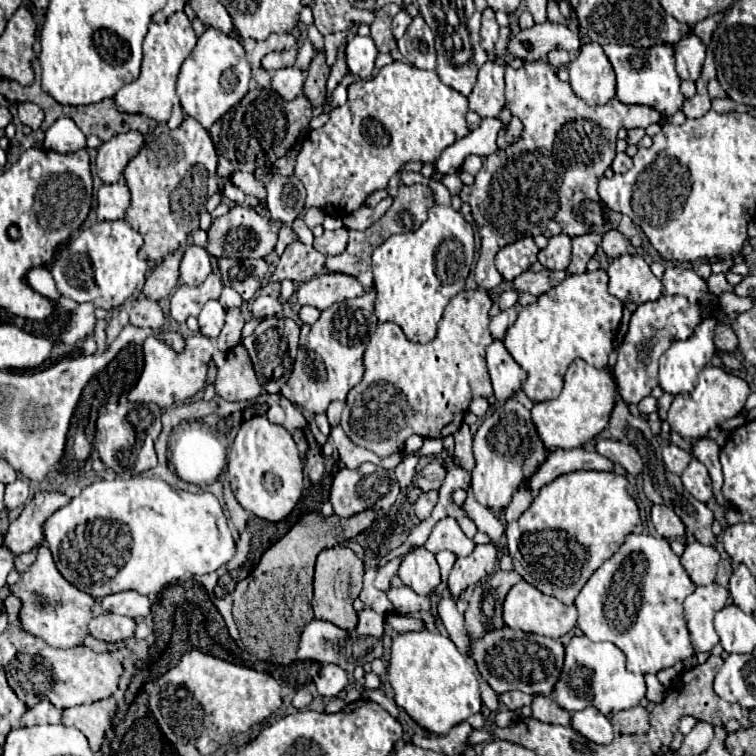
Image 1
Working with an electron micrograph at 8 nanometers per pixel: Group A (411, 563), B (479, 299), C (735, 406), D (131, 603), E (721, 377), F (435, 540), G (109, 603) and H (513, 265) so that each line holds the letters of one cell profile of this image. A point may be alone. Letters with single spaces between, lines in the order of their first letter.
A
B
C E
D G
F
H

